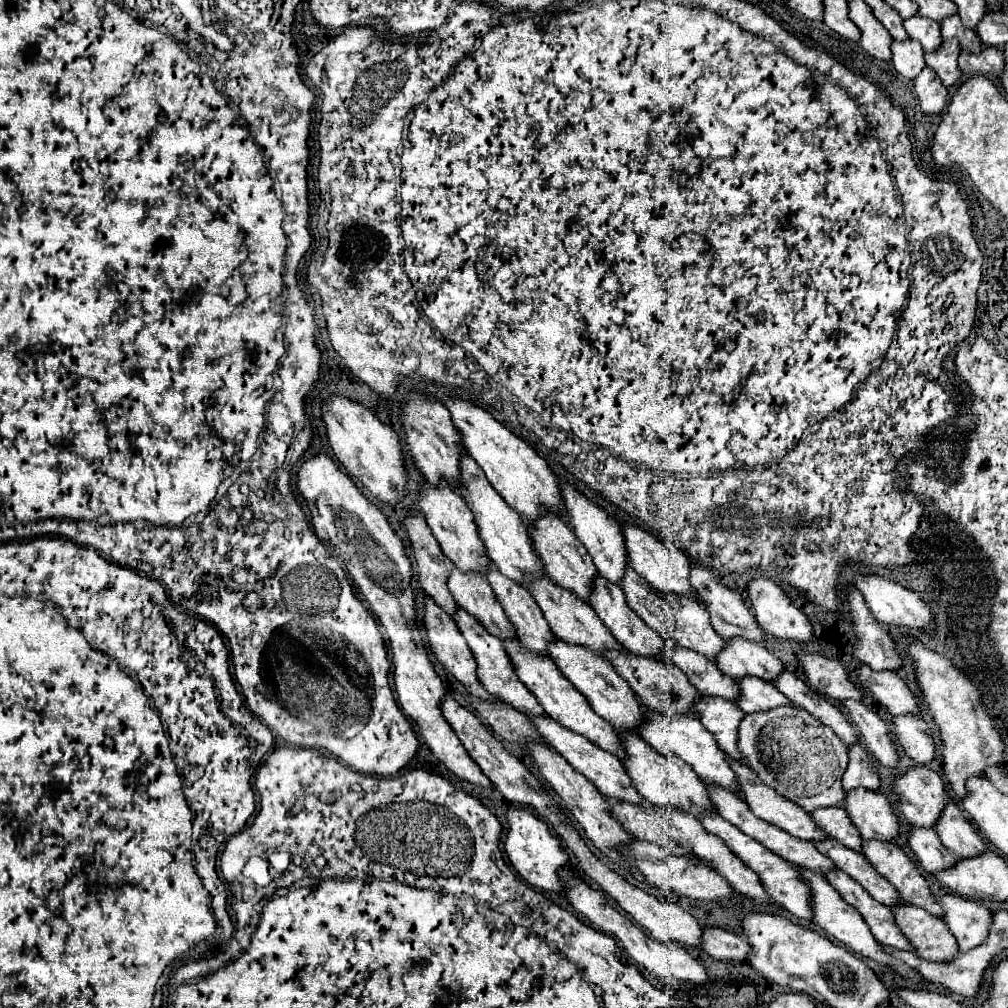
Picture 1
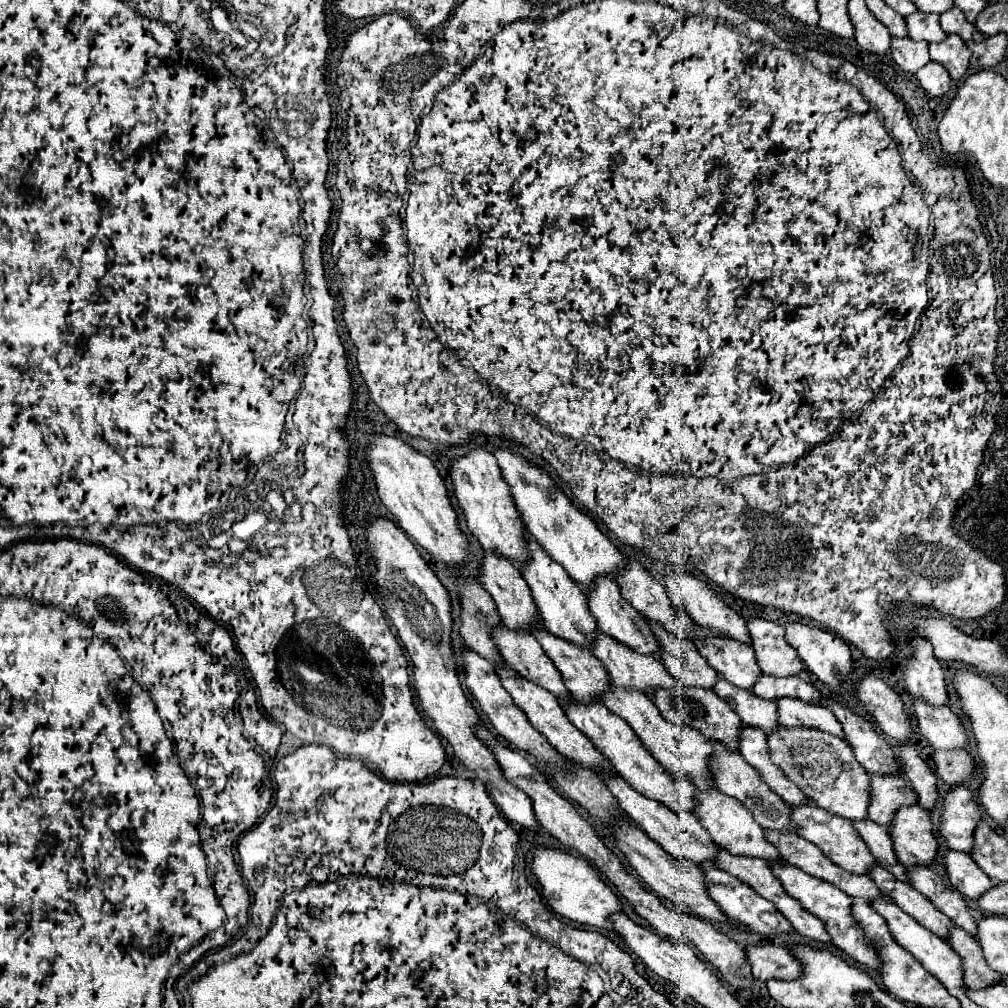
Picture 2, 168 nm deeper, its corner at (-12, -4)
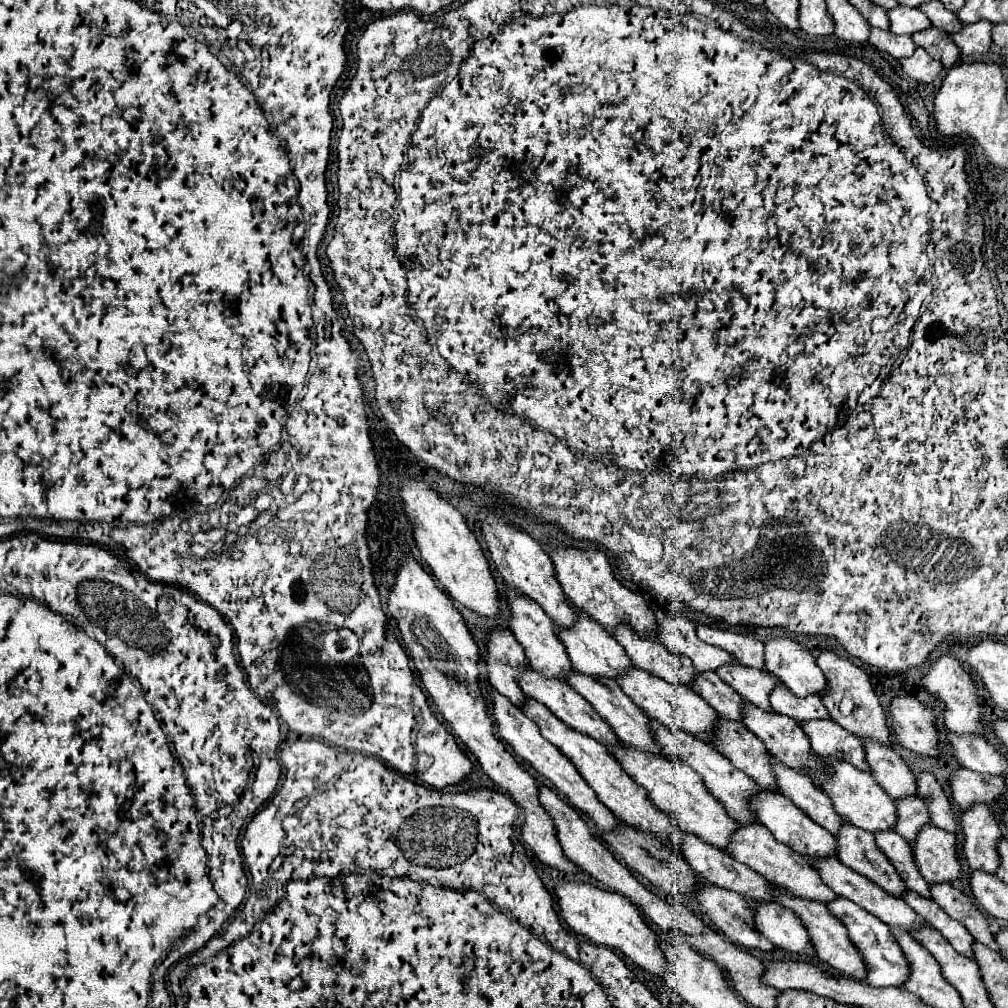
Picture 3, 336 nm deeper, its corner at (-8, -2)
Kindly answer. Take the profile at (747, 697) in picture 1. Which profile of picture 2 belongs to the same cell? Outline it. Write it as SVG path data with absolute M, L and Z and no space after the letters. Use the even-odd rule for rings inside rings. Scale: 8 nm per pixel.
M780 698L780 700L776 700L776 704L778 704L780 724L784 724L788 728L794 728L794 726L818 728L822 732L834 734L844 740L842 724L836 720L836 716L828 708L804 704L794 698Z

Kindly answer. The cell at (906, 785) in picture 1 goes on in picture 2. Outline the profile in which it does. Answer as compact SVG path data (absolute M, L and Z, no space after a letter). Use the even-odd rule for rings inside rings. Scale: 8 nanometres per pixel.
M960 786L946 792L942 836L946 838L952 850L970 854L974 848L974 830L978 828L980 822L982 822L982 810L968 788Z

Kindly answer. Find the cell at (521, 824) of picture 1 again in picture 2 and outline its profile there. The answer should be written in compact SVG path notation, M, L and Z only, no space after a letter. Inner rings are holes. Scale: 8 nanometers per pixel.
M538 848L532 862L532 872L542 886L548 906L562 918L568 918L576 924L586 924L602 930L614 930L610 916L622 912L618 896L610 890L610 886L598 876L598 872L582 858L568 856L560 850Z

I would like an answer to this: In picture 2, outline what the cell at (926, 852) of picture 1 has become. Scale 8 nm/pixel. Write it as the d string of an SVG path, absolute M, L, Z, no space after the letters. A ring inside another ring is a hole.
M950 850L944 862L946 862L946 870L952 886L968 900L976 902L978 896L982 896L982 892L988 892L988 888L994 888L994 882L976 866L976 862L968 854Z

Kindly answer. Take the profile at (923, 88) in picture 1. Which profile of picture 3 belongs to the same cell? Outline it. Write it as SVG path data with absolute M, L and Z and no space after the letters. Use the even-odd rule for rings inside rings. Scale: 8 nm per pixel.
M916 48L916 52L910 58L902 58L900 64L910 78L924 82L924 84L930 84L942 72L942 64L930 58L930 54L922 48Z

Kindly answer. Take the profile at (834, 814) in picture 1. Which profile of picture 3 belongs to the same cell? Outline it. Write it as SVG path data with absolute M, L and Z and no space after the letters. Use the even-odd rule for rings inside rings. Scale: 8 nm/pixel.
M878 830L874 832L874 838L876 838L878 850L886 854L886 858L892 862L892 866L906 882L906 886L918 892L920 896L930 898L930 886L924 882L918 870L914 870L914 860L910 858L910 844L900 834L894 834L894 830Z

